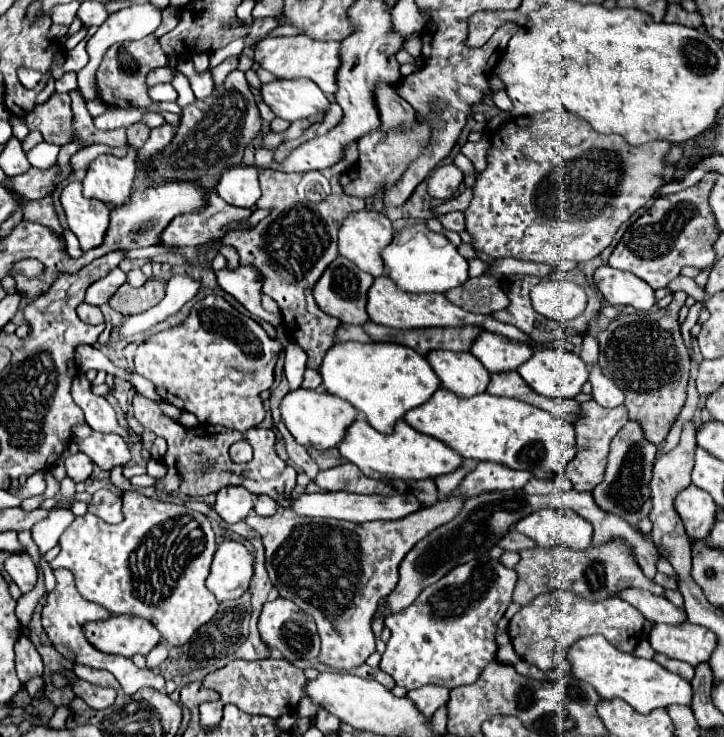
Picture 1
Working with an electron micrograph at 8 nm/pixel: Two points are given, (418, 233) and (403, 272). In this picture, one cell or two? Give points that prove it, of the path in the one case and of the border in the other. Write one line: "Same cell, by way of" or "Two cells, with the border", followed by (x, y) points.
Same cell, by way of (411, 259), (401, 267)

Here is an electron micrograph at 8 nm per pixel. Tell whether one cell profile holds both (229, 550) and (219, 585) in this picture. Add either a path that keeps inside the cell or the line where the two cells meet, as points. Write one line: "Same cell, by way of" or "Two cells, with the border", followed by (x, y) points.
Same cell, by way of (224, 584)

